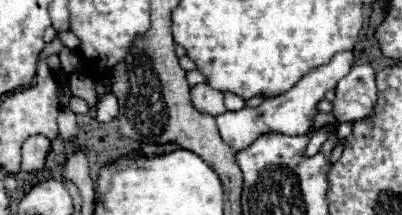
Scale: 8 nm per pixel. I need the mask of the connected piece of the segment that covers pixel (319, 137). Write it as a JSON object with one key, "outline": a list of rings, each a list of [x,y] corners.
{"outline":[[[324,126],[324,128],[316,130],[316,132],[310,136],[310,144],[308,144],[308,148],[304,150],[304,154],[306,154],[306,156],[314,156],[316,152],[320,152],[320,148],[322,148],[322,144],[326,142],[330,130],[332,130],[330,126]]]}

